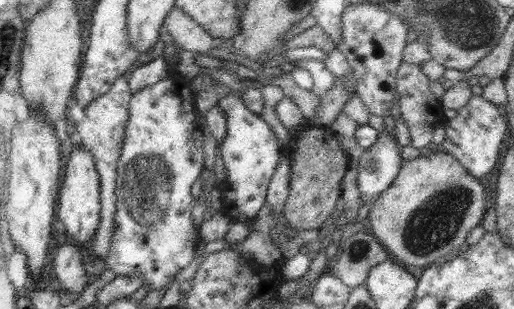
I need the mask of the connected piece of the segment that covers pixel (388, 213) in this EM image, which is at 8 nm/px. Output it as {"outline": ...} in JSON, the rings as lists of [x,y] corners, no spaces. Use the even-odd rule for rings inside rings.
{"outline":[[[444,151],[429,156],[418,156],[413,160],[402,160],[398,176],[388,188],[379,194],[370,208],[369,218],[372,235],[394,256],[412,266],[432,266],[434,260],[450,257],[450,252],[466,242],[468,232],[481,224],[490,200],[486,200],[480,179],[472,176],[460,161]]]}

